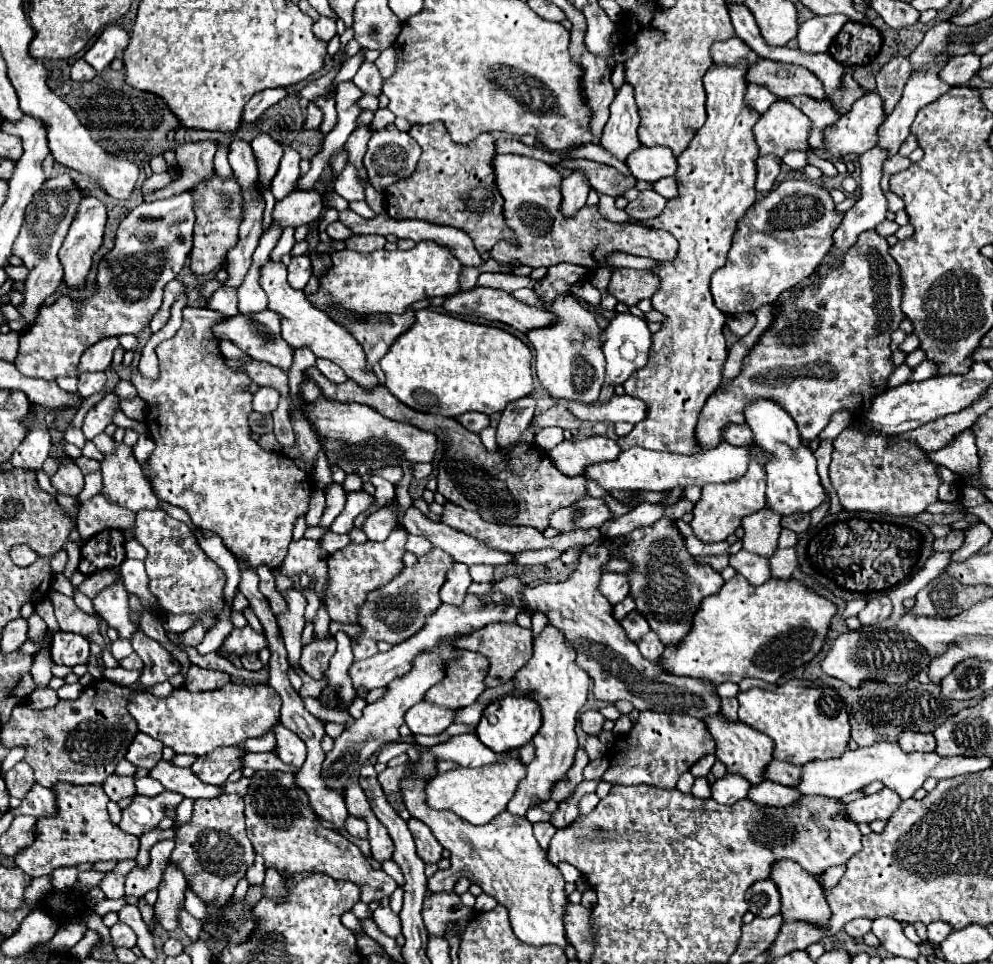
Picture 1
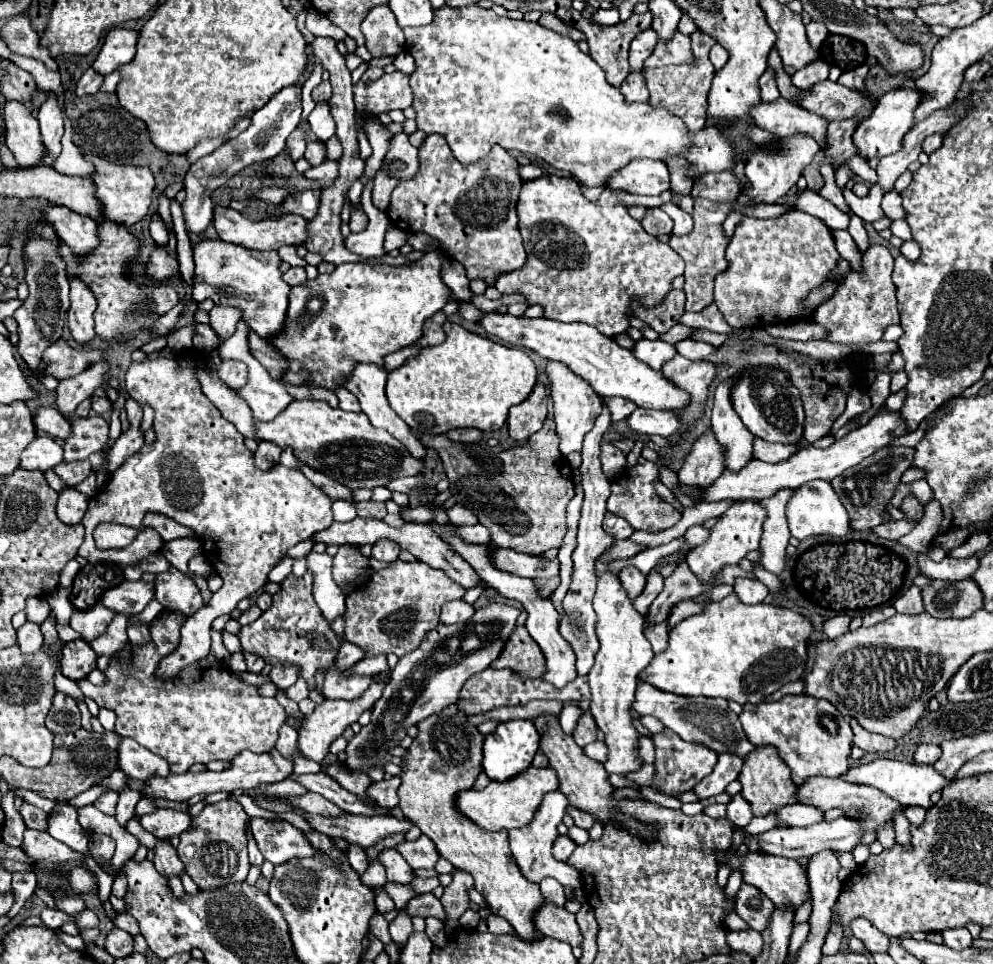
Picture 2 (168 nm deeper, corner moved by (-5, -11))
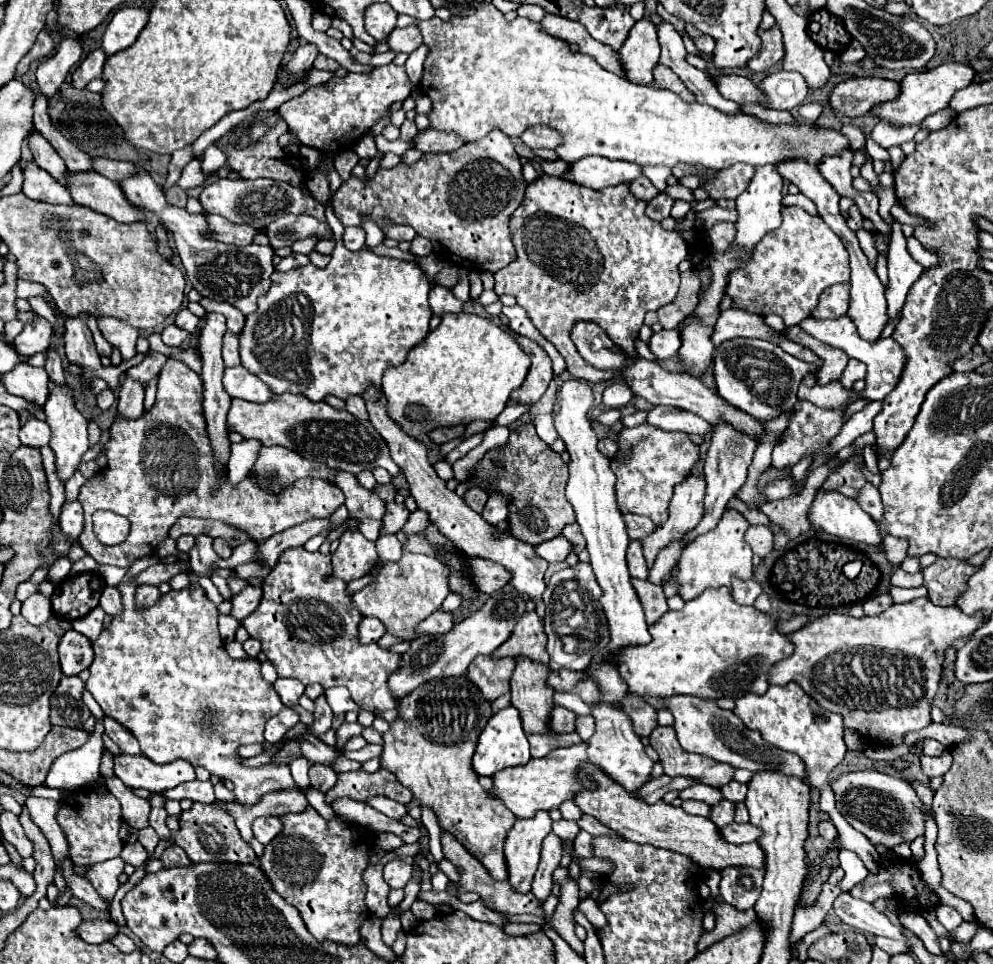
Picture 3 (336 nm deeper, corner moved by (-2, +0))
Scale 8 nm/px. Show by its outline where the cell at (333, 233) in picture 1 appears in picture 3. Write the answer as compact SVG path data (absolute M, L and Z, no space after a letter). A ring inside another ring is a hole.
M345 227L343 235L343 245L349 251L359 251L365 247L365 231L361 227Z

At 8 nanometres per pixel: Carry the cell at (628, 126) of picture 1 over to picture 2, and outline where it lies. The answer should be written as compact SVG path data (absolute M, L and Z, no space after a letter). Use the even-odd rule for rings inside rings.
M630 72L628 78L622 82L620 92L624 94L626 102L648 102L648 88L642 72Z

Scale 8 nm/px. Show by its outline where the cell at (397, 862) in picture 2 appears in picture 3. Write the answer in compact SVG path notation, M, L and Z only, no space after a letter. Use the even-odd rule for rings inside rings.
M399 859L389 861L385 865L385 869L383 869L383 879L393 889L405 887L405 883L411 879L411 875L413 875L413 865L407 865L407 863L399 861Z

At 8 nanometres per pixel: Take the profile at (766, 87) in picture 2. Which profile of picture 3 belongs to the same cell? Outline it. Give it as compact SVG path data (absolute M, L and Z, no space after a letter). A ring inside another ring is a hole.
M777 23L771 29L761 29L759 27L757 33L761 37L761 49L749 61L749 69L753 69L753 71L769 71L785 55L783 35L781 35L781 29L779 29Z

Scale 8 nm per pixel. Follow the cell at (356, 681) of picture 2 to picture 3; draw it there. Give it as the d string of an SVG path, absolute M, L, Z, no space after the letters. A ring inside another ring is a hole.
M303 547L287 549L281 553L275 569L263 581L263 597L255 613L243 619L243 627L249 631L253 639L259 639L263 645L263 653L275 665L279 677L299 679L303 685L319 683L325 689L343 685L349 689L351 699L365 711L377 713L397 707L397 699L393 697L387 679L401 665L401 655L391 649L383 649L377 643L363 645L359 643L359 621L363 615L353 605L353 595L347 591L347 583L339 581L331 571L331 555L309 553Z

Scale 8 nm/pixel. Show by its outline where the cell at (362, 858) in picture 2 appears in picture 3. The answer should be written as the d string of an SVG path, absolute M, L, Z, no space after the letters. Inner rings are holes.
M310 787L306 791L306 799L309 804L325 819L331 820L336 817L334 811L325 803L325 795L319 790Z

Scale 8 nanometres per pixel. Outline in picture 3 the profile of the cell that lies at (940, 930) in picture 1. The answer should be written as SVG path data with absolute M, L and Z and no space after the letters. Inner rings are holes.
M939 903L939 907L935 907L935 911L937 911L939 923L941 923L947 931L953 931L953 929L957 929L957 927L963 923L961 913L959 913L957 909L945 905L945 903Z

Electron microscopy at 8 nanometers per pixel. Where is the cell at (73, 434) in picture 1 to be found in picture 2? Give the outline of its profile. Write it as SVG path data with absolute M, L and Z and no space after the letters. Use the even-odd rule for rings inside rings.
M40 408L36 414L34 414L34 422L40 430L48 432L50 436L54 438L60 438L60 440L68 440L72 436L72 426L70 422L54 408Z

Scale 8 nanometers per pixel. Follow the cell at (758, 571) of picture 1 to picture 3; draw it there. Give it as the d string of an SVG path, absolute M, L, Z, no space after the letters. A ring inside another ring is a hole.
M755 579L749 581L733 581L733 599L739 605L753 605L753 601L759 597L761 585Z

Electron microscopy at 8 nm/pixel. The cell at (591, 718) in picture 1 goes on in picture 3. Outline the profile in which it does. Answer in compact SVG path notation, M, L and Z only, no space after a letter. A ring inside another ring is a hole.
M553 707L549 713L549 729L555 733L571 733L575 731L575 715L565 707Z

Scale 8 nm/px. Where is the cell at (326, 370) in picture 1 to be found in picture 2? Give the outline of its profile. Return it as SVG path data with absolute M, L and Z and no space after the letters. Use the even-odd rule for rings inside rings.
M336 388L334 390L334 394L338 396L338 400L340 400L340 408L342 410L348 410L348 412L360 412L360 404L358 404L358 398L350 392L350 390L346 390L346 388Z

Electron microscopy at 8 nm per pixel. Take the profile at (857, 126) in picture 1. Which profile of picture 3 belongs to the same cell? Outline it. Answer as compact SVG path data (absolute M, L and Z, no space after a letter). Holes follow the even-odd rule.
M945 63L945 65L939 65L931 71L909 73L901 81L901 95L895 101L877 105L875 111L871 111L871 113L885 123L897 123L901 127L921 123L927 115L933 115L933 113L945 109L949 105L951 97L955 95L955 91L971 85L973 77L975 77L975 69L969 63Z

